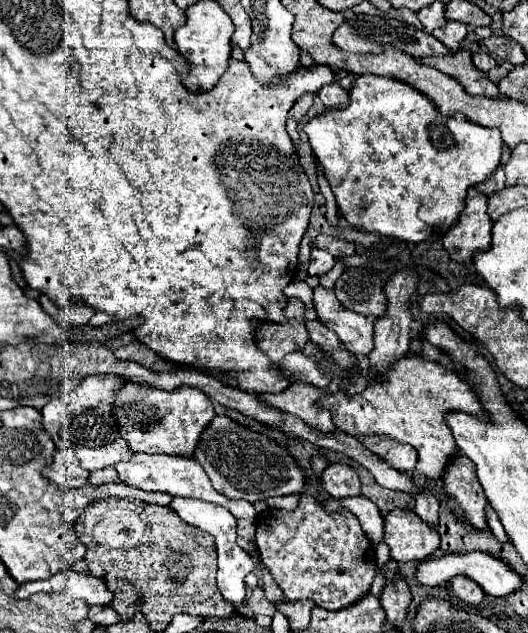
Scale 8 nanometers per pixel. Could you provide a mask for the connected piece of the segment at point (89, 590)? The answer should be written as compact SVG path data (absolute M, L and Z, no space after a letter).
M73 569L69 571L61 571L51 579L43 579L43 581L27 581L17 589L17 595L21 599L33 595L33 593L41 593L41 591L53 591L53 593L67 593L75 599L83 599L89 605L111 605L111 601L115 599L115 593L111 593L111 589L107 587L107 581L101 577L95 577L91 573L77 573Z

